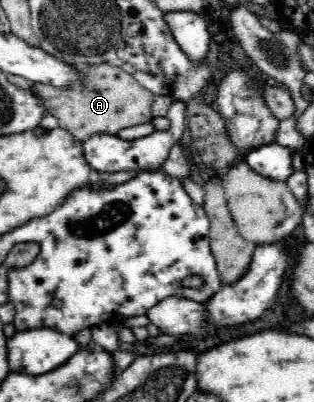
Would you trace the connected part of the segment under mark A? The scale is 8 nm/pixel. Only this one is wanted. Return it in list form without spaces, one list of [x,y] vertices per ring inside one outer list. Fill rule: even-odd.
[[[79,65],[80,74],[84,78],[84,86],[80,90],[64,90],[54,86],[35,84],[35,89],[45,101],[48,113],[58,120],[60,129],[71,133],[74,139],[86,141],[92,135],[117,135],[118,131],[138,125],[152,124],[151,111],[155,93],[144,88],[129,73],[113,65]]]

